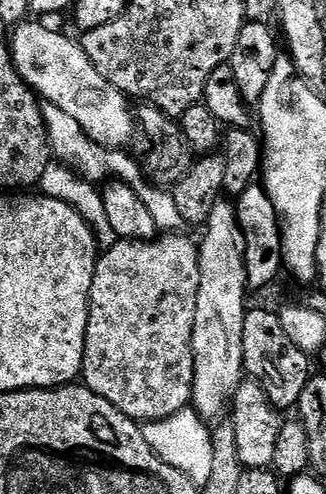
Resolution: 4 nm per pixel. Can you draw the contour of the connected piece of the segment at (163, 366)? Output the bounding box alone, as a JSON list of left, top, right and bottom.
[81,233,200,424]

